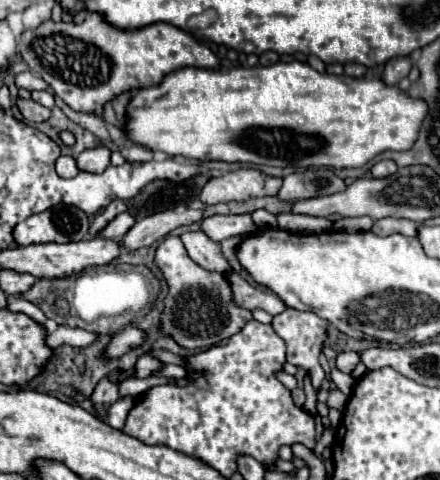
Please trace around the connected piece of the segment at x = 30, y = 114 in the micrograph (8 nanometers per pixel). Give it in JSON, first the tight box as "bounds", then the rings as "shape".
{"bounds":[16,98,52,124],"shape":[[[16,98],[16,106],[18,106],[18,110],[22,112],[22,116],[28,120],[28,122],[32,122],[32,124],[36,124],[36,122],[46,122],[50,116],[52,116],[52,110],[50,108],[44,108],[42,104],[38,104],[38,102],[34,102],[32,98],[30,100],[24,100],[24,98]]]}

